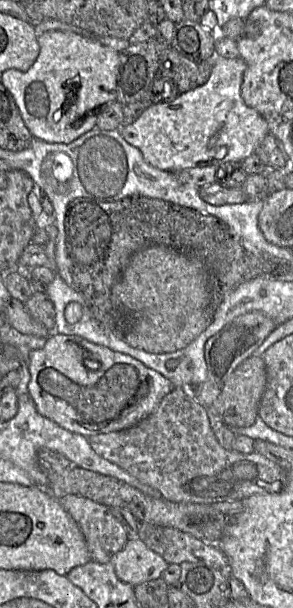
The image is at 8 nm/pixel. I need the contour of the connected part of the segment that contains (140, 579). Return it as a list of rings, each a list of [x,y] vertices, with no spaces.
[[[130,537],[125,546],[109,561],[116,576],[131,586],[161,578],[168,563],[137,537]]]

